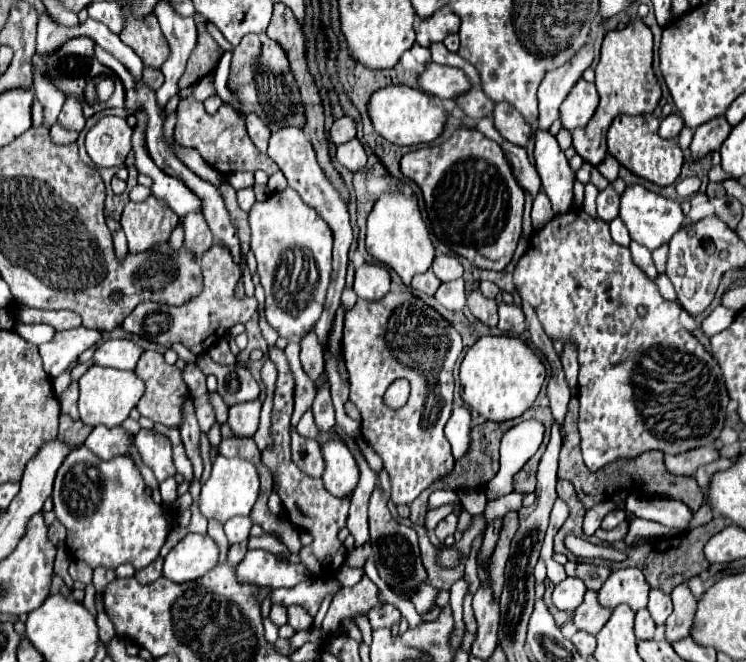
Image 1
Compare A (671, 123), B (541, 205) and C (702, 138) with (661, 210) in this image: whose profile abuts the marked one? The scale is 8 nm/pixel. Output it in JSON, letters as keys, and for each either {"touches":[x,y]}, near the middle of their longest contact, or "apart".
{"A":"apart","B":"apart","C":"apart"}

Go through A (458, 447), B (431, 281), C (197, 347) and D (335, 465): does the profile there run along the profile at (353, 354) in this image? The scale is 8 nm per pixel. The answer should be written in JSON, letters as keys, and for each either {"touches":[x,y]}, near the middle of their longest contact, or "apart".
{"A":{"touches":[446,436]},"B":{"touches":[413,290]},"C":"apart","D":"apart"}

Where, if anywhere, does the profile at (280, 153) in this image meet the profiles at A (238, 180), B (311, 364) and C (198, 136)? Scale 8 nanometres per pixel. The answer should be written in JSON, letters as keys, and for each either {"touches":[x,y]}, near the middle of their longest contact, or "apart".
{"A":"apart","B":{"touches":[318,337]},"C":{"touches":[273,160]}}

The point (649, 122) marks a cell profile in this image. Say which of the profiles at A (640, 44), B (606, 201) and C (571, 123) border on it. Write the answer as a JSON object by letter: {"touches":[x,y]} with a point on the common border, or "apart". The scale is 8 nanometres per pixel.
{"A":{"touches":[625,114]},"B":"apart","C":"apart"}

